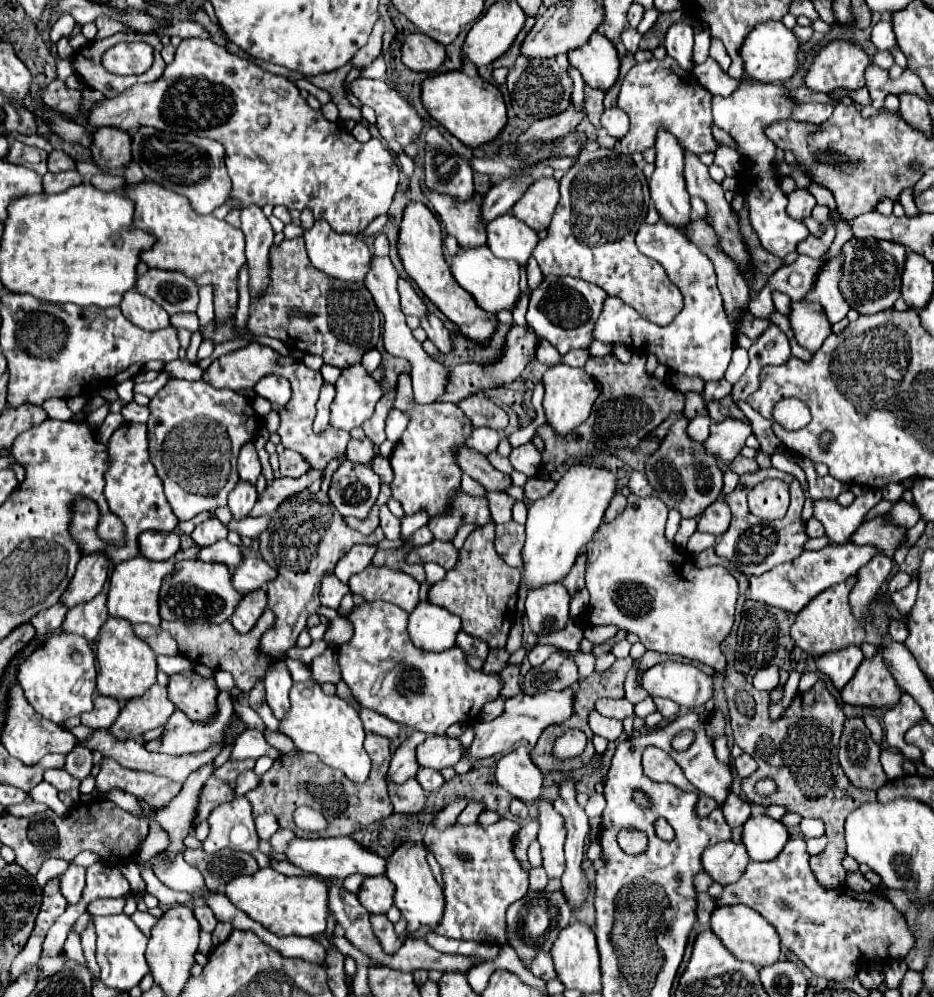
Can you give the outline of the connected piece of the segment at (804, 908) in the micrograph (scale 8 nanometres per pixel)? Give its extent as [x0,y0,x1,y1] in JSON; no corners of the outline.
[716,839,916,981]

